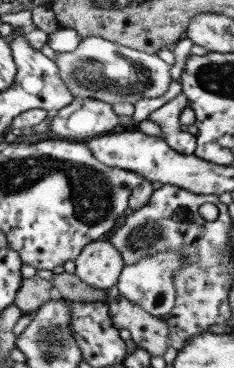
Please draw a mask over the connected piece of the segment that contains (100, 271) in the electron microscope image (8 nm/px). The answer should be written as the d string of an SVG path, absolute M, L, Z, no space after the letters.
M107 238L83 246L74 259L74 274L96 290L116 285L124 261Z

